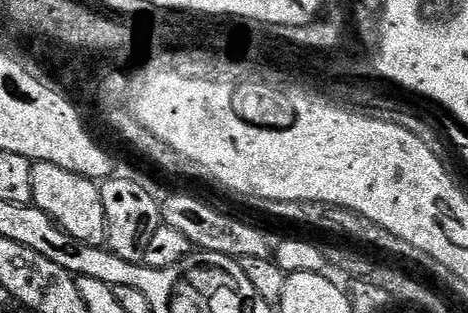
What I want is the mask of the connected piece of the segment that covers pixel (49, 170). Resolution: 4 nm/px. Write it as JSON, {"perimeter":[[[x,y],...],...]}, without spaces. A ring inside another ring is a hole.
{"perimeter":[[[32,163],[31,188],[32,205],[35,205],[51,220],[59,223],[75,240],[83,244],[99,246],[105,242],[105,213],[101,199],[101,187],[94,179],[84,178],[75,172],[67,172],[55,164]]]}

